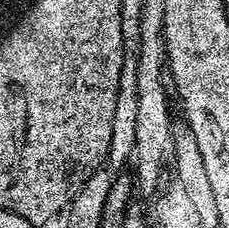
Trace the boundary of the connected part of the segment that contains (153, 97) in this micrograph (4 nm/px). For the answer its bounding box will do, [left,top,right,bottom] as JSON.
[134,60,174,196]

